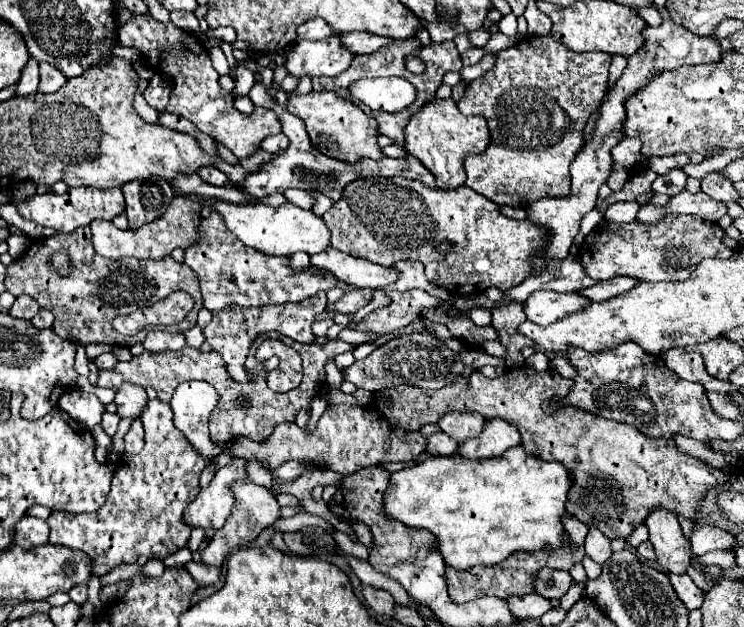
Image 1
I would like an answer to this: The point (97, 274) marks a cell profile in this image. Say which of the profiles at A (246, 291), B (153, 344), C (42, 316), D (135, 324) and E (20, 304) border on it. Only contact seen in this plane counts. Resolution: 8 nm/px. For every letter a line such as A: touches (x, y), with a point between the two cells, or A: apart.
A: touches (198, 281)
B: touches (171, 331)
C: touches (51, 312)
D: touches (121, 314)
E: touches (30, 297)

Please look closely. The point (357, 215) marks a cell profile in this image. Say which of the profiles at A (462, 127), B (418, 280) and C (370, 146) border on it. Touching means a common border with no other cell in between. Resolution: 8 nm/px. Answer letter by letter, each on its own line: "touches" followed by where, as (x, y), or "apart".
A: touches (450, 188)
B: touches (425, 275)
C: apart

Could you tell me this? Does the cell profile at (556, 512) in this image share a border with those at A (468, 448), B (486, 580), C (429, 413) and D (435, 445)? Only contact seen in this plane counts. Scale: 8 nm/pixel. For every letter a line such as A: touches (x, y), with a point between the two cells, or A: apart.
A: touches (490, 456)
B: touches (537, 551)
C: touches (558, 461)
D: touches (443, 455)

